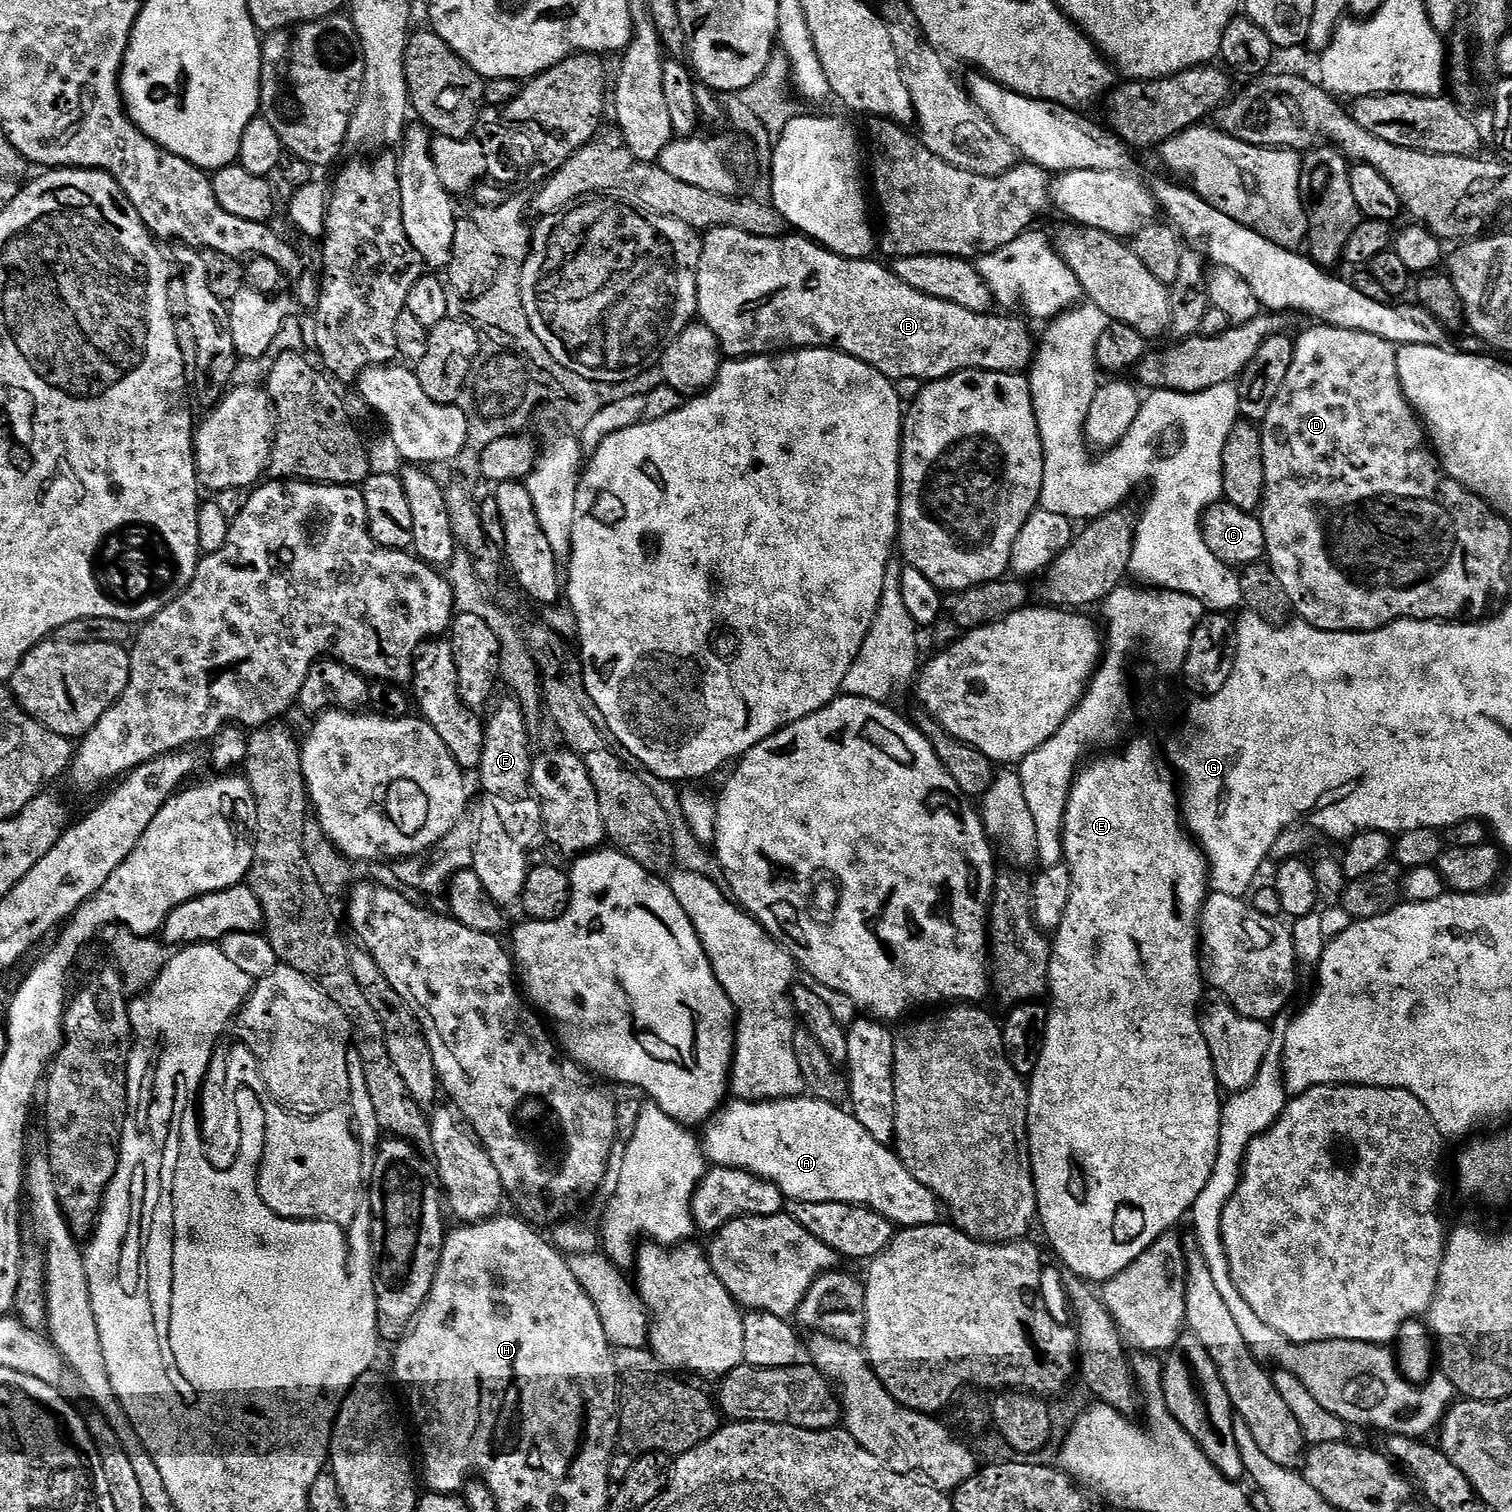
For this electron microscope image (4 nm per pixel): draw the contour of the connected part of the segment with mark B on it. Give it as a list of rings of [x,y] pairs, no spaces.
[[[713,228],[703,237],[700,246],[700,261],[696,271],[698,286],[699,319],[710,330],[714,330],[714,338],[718,338],[721,353],[728,358],[747,358],[749,356],[767,356],[789,350],[802,348],[834,348],[837,352],[845,352],[847,356],[866,362],[874,370],[878,370],[889,380],[919,380],[931,382],[944,380],[956,372],[967,372],[969,368],[981,368],[983,372],[1019,372],[1023,373],[1034,359],[1034,340],[1032,332],[1020,320],[1011,320],[1008,316],[996,316],[987,312],[965,310],[954,302],[946,302],[942,298],[934,298],[930,294],[922,294],[914,290],[914,286],[906,286],[902,278],[892,273],[891,267],[875,264],[875,259],[851,260],[829,252],[827,248],[799,234],[785,234],[774,238],[758,238],[754,234],[746,234],[733,228]]]

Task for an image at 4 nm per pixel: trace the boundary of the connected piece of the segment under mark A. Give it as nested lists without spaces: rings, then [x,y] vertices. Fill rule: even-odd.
[[[808,1094],[789,1096],[786,1100],[733,1099],[710,1117],[702,1131],[704,1155],[713,1165],[746,1170],[774,1182],[774,1186],[782,1190],[785,1201],[857,1204],[882,1214],[893,1226],[901,1229],[935,1224],[941,1219],[940,1199],[929,1188],[922,1186],[922,1182],[918,1182],[910,1170],[906,1170],[889,1145],[875,1140],[862,1127],[862,1122],[854,1119],[851,1111],[839,1104],[817,1100]]]

